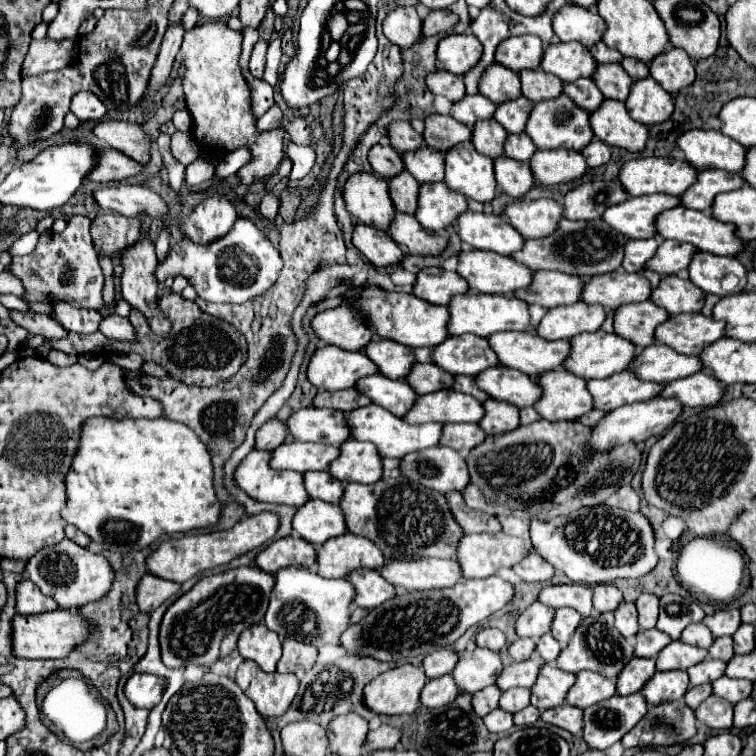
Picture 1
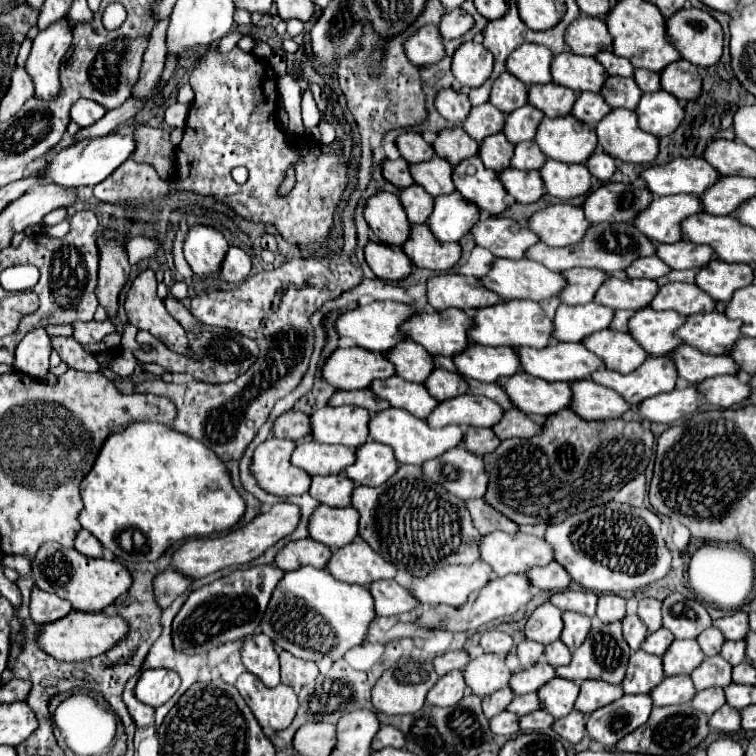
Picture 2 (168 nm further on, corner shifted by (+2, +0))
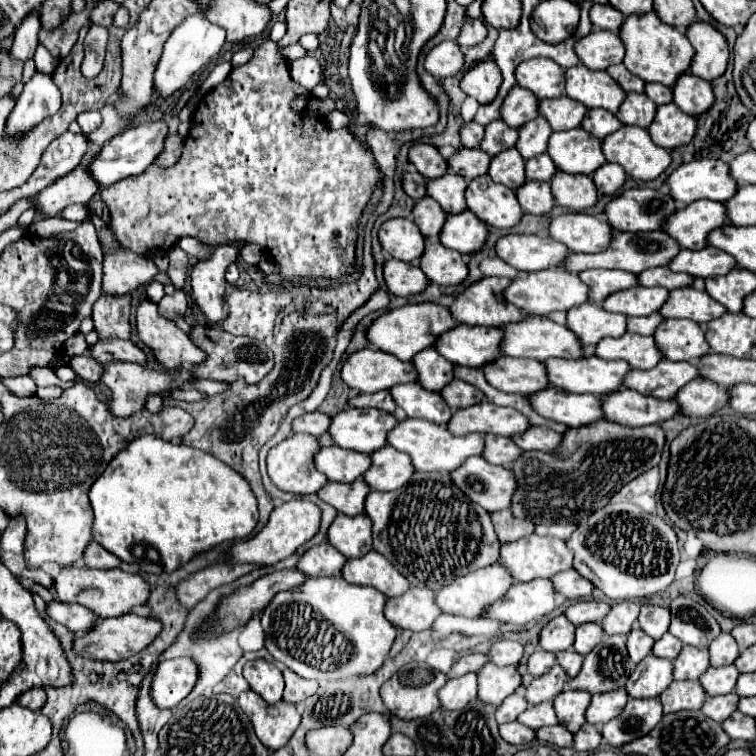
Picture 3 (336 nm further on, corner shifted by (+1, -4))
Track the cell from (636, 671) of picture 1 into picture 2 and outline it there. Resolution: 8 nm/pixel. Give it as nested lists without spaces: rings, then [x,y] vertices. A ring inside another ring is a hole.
[[[637,650],[629,658],[625,680],[621,682],[625,694],[649,694],[655,686],[663,682],[663,662],[661,656]]]

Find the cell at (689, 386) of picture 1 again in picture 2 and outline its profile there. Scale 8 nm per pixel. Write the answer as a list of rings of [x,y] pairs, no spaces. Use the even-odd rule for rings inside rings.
[[[715,376],[701,382],[697,388],[707,402],[719,408],[731,408],[751,396],[751,386],[743,384],[737,376]]]

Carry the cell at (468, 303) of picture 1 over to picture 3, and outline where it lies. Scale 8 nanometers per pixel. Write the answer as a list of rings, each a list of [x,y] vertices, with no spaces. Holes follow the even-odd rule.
[[[526,314],[518,324],[504,324],[502,332],[506,332],[506,340],[502,342],[502,354],[518,356],[518,358],[534,358],[534,360],[548,360],[548,358],[580,358],[580,342],[578,338],[566,328],[552,322],[546,316]]]

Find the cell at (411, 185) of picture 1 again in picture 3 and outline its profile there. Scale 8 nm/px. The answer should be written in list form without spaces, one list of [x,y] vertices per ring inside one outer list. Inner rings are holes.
[[[424,196],[422,200],[418,200],[412,208],[412,220],[420,228],[422,236],[430,236],[430,238],[438,236],[444,224],[444,218],[446,218],[446,212],[442,212],[440,204],[430,196]]]

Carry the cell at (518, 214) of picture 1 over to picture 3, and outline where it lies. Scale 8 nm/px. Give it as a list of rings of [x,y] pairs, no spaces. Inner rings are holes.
[[[568,212],[552,218],[548,234],[566,244],[570,252],[602,252],[608,248],[612,228],[606,220],[584,212]]]

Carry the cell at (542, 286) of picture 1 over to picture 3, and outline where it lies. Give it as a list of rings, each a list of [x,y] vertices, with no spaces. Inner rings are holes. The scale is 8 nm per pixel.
[[[584,270],[580,280],[590,288],[590,302],[600,304],[606,296],[638,284],[636,276],[624,270]]]

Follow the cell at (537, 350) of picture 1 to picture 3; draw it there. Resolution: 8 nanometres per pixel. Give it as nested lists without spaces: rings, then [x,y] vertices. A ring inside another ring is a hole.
[[[582,356],[582,360],[548,360],[544,364],[552,386],[594,396],[618,390],[624,374],[630,370],[624,360],[602,360],[598,356]]]

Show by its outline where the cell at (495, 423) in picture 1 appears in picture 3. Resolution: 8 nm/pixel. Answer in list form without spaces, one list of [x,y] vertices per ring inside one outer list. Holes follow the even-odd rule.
[[[530,426],[526,432],[522,432],[522,436],[512,436],[512,440],[522,450],[550,452],[560,444],[562,434],[558,434],[546,426]]]

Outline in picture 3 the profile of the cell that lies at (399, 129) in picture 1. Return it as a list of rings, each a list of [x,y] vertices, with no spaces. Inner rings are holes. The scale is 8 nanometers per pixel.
[[[414,144],[408,150],[408,160],[416,166],[416,170],[426,178],[438,178],[446,174],[448,164],[432,144]]]

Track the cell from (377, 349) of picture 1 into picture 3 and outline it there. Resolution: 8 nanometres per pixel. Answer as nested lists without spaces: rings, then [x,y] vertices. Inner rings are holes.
[[[426,348],[422,352],[418,352],[418,356],[414,356],[412,360],[416,372],[418,372],[418,384],[426,390],[436,390],[440,392],[452,378],[452,364],[438,356],[438,352],[434,348]]]

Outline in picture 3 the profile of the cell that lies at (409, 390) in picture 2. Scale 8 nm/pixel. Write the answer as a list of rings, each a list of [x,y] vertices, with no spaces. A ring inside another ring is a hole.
[[[418,382],[398,384],[388,390],[398,404],[410,418],[430,420],[434,424],[446,424],[452,416],[452,408],[444,402],[440,392],[430,392],[422,388]]]

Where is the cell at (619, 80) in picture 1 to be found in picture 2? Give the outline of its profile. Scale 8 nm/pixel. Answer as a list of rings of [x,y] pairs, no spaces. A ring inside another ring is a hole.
[[[611,76],[605,82],[605,88],[601,90],[601,96],[611,108],[627,108],[627,110],[637,108],[641,94],[643,92],[637,88],[633,78],[619,78],[619,76]]]

